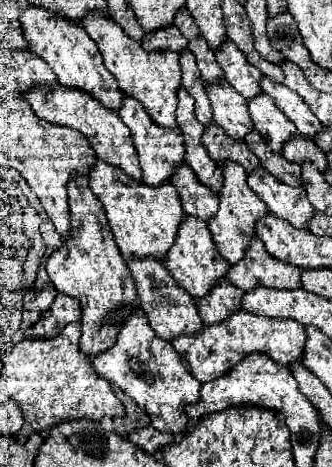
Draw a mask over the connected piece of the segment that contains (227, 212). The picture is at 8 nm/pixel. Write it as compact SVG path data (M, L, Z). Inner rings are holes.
M223 164L223 190L219 194L219 212L209 220L209 230L217 244L217 250L229 264L237 264L245 258L245 250L255 236L255 224L269 214L269 208L261 198L247 186L247 174L239 164Z

